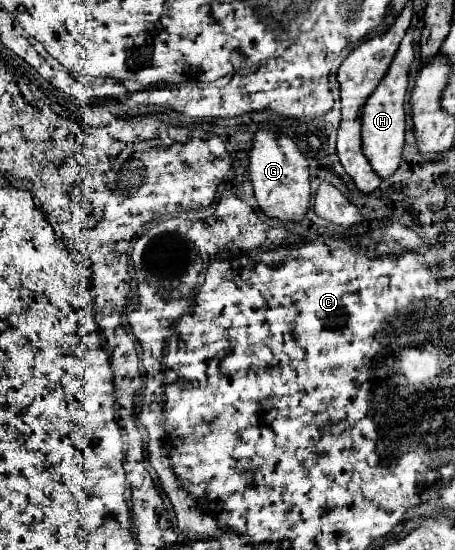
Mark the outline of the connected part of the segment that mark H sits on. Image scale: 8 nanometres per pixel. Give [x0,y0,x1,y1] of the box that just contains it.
[362,28,414,178]

